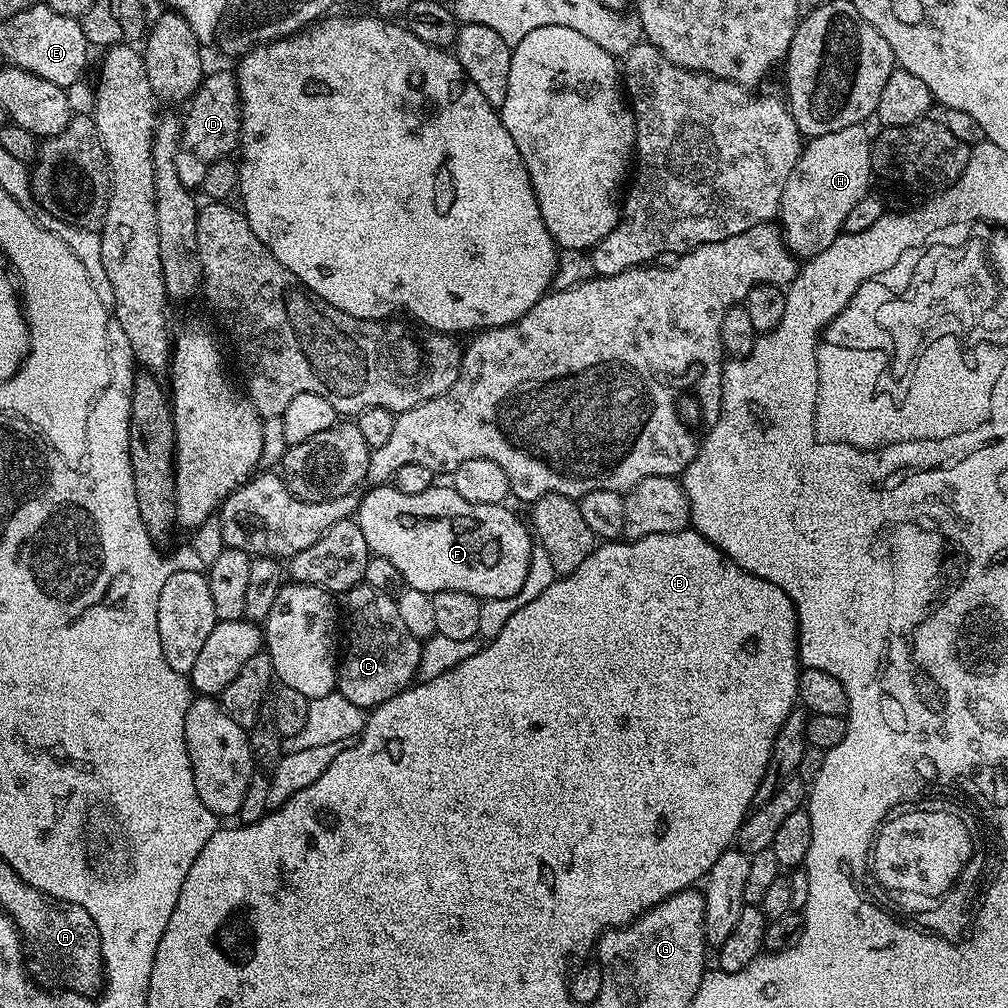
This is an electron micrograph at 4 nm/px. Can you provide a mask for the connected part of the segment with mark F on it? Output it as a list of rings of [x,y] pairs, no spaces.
[[[372,486],[367,489],[368,493],[363,493],[362,499],[360,501],[360,506],[358,509],[358,523],[360,525],[360,529],[362,530],[362,534],[366,537],[366,542],[368,543],[368,550],[369,553],[373,556],[381,556],[382,558],[387,558],[389,562],[392,563],[394,567],[397,568],[402,573],[402,578],[404,579],[405,585],[409,588],[413,588],[414,590],[422,590],[423,592],[427,592],[429,594],[433,592],[445,592],[446,590],[462,590],[466,594],[470,594],[471,596],[478,596],[480,597],[481,601],[486,600],[506,600],[511,601],[513,599],[512,596],[516,596],[519,594],[520,591],[524,588],[524,583],[528,580],[528,571],[532,568],[532,544],[534,548],[534,540],[533,537],[530,535],[529,527],[524,524],[522,521],[519,520],[518,517],[515,516],[514,513],[508,509],[508,506],[504,504],[479,504],[478,502],[466,502],[466,498],[462,498],[462,494],[458,494],[454,491],[454,489],[450,486],[444,486],[444,488],[439,488],[439,486],[433,486],[427,488],[426,490],[422,490],[422,494],[402,494],[399,492],[396,487],[394,486]]]

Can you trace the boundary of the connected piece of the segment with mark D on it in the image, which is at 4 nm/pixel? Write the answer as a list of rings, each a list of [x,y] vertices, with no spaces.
[[[209,71],[200,81],[187,108],[188,117],[183,117],[180,141],[176,143],[176,165],[178,178],[182,178],[186,187],[196,190],[199,189],[202,178],[206,178],[206,170],[210,170],[214,162],[237,151],[240,142],[241,110],[240,90],[235,75],[231,71]]]

